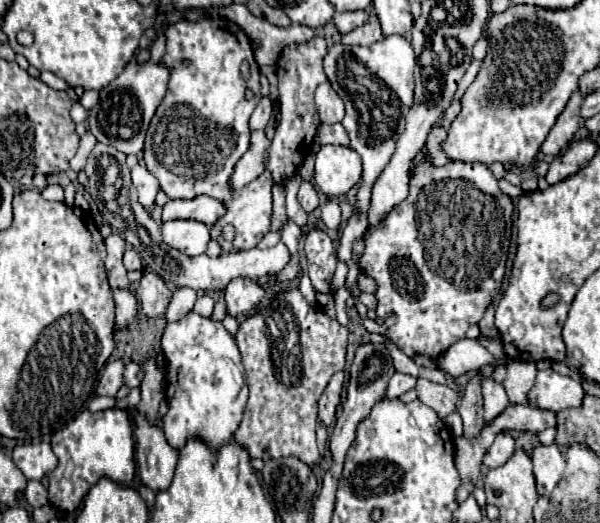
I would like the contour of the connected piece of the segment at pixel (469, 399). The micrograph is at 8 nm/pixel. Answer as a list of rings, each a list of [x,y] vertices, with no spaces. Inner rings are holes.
[[[477,372],[473,378],[469,378],[463,400],[457,408],[461,420],[463,420],[463,436],[477,436],[483,428],[483,396],[481,396],[481,380],[483,372]]]

